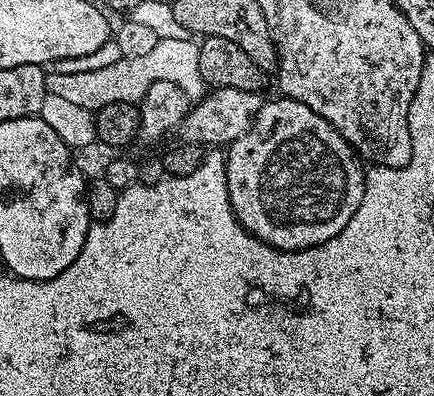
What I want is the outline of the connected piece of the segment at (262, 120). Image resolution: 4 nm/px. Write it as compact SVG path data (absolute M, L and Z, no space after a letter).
M276 98L262 102L252 116L253 124L228 144L227 193L235 217L250 235L280 251L302 251L335 237L351 221L363 201L366 168L346 139L319 113L294 99Z

